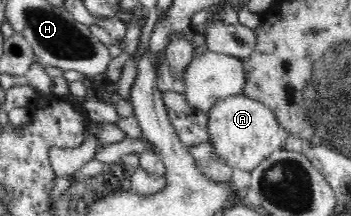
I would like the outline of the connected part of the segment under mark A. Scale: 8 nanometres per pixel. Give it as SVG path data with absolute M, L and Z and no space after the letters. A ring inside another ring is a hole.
M244 94L225 97L214 103L207 112L207 130L215 157L232 167L250 171L270 153L283 149L287 136L269 106Z

